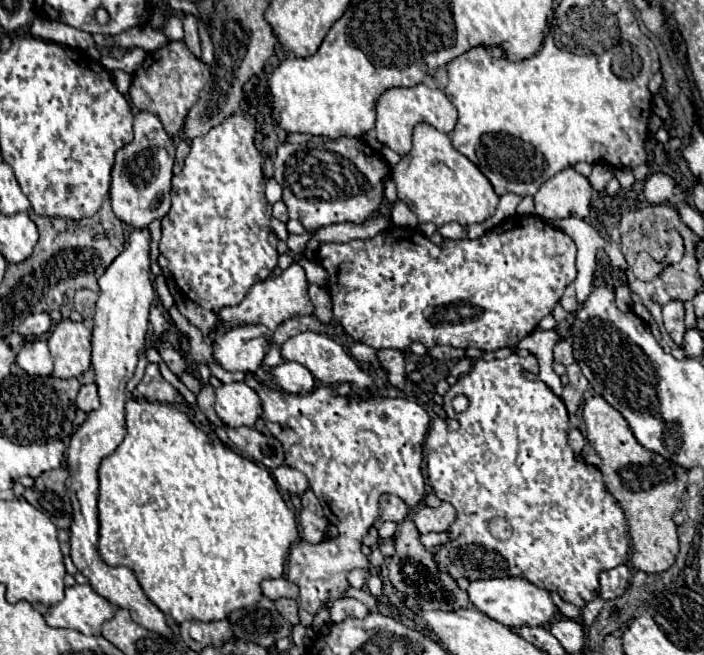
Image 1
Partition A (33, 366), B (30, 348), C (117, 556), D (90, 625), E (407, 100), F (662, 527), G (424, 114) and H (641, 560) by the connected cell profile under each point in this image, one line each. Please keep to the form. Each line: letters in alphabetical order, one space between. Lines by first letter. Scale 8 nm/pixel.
A B
C
D
E G
F H

